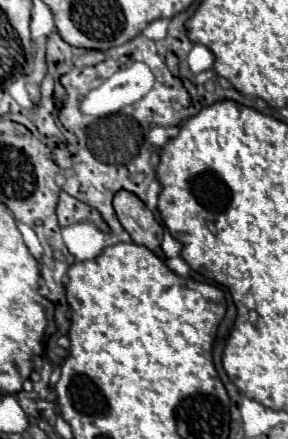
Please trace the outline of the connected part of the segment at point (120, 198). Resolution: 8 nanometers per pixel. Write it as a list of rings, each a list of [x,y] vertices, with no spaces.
[[[118,191],[114,195],[114,211],[134,243],[148,247],[156,257],[166,261],[166,255],[160,247],[164,229],[136,195],[128,191]]]

